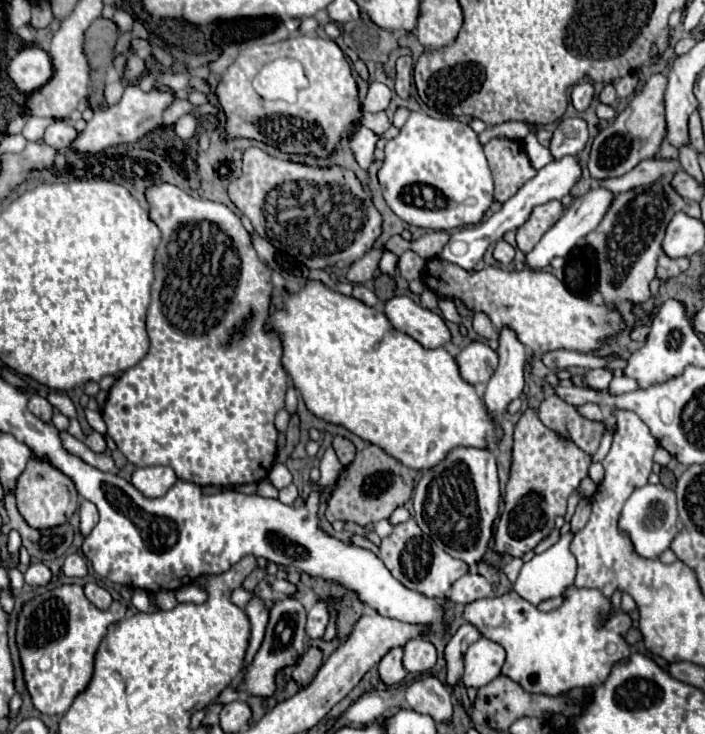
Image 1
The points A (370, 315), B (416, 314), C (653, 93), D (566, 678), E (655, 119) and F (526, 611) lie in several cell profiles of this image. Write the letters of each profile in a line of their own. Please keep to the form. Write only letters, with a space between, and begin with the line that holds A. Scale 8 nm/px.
A
B
C E
D F

